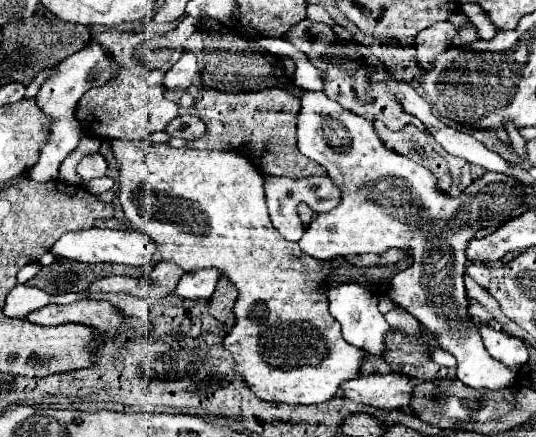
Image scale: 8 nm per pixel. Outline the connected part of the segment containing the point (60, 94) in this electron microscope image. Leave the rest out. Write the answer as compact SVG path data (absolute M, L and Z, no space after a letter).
M92 43L90 47L66 57L64 61L60 61L52 75L42 83L38 95L36 95L36 105L42 109L42 113L50 119L50 127L48 127L48 139L42 145L42 155L40 161L34 165L30 171L29 176L40 183L46 183L58 179L60 163L62 159L76 149L76 145L80 143L80 123L74 117L74 109L80 101L80 97L96 87L96 85L104 85L108 83L108 79L116 73L116 63L112 61L112 57L106 55L106 51L98 45Z

